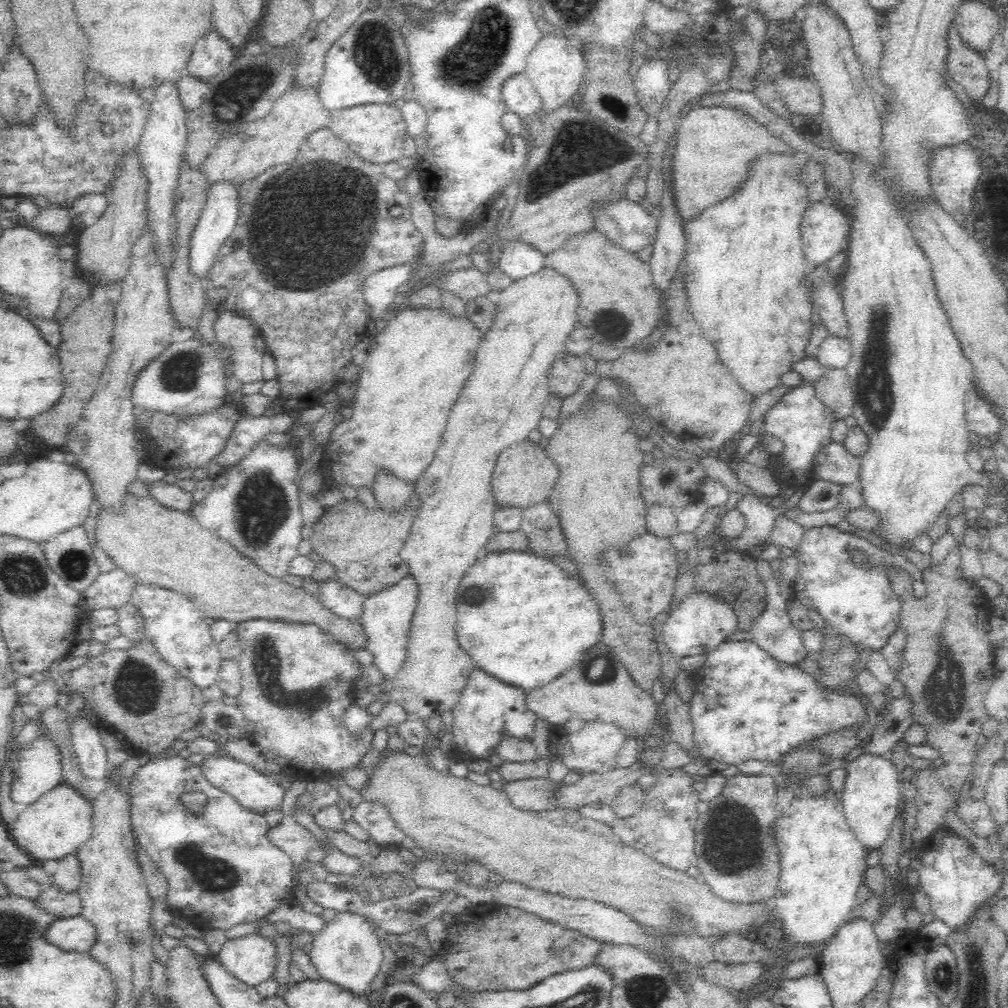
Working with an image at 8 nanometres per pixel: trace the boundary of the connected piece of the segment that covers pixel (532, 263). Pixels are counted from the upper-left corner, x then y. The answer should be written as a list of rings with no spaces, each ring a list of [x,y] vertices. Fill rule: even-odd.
[[[512,237],[501,240],[498,264],[512,280],[540,270],[544,258],[546,254],[527,240]]]

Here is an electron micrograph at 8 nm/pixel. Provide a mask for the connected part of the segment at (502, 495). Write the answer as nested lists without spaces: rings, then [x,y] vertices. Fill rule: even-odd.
[[[526,438],[500,452],[492,477],[493,495],[497,504],[515,504],[526,508],[547,500],[559,476],[560,467],[547,455],[546,448]]]

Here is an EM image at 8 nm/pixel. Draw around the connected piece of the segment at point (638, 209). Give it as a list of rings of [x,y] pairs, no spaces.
[[[622,200],[606,205],[596,217],[597,231],[606,233],[628,250],[638,250],[655,238],[657,215],[648,207]]]

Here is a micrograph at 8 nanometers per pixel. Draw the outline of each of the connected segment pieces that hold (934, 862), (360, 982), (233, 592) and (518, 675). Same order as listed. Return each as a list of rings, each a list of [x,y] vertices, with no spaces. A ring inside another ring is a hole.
[[[940,826],[936,828],[930,836],[926,836],[919,844],[920,846],[920,866],[917,868],[919,874],[919,882],[924,890],[924,894],[930,900],[929,918],[942,920],[952,934],[968,934],[972,929],[972,923],[975,921],[977,914],[988,904],[986,900],[990,900],[1002,886],[1004,886],[1004,876],[999,872],[998,868],[989,864],[976,852],[972,843],[964,836],[958,835],[956,832]]]
[[[347,908],[338,910],[332,921],[328,921],[322,930],[315,934],[314,941],[307,948],[320,978],[332,980],[354,992],[364,992],[366,988],[370,988],[383,959],[382,946],[373,929],[363,914]]]
[[[167,480],[148,484],[148,489],[150,497],[128,496],[123,515],[102,509],[95,527],[96,544],[110,555],[116,566],[136,577],[138,583],[174,589],[188,597],[206,616],[214,620],[224,618],[233,623],[242,623],[244,620],[268,619],[282,620],[284,623],[312,623],[331,632],[350,649],[366,649],[370,644],[370,635],[361,623],[360,615],[346,618],[328,610],[318,596],[308,592],[302,585],[293,586],[282,576],[272,576],[253,558],[242,556],[242,552],[238,552],[231,542],[204,528],[192,515],[192,504],[195,502],[192,491],[184,490]]]
[[[528,550],[478,556],[461,578],[455,605],[457,642],[475,667],[525,692],[557,680],[564,672],[575,668],[590,648],[601,643],[604,628],[602,614],[586,588],[568,578],[562,567],[556,566],[552,560],[534,556]],[[478,590],[484,592],[480,602],[476,600]]]

